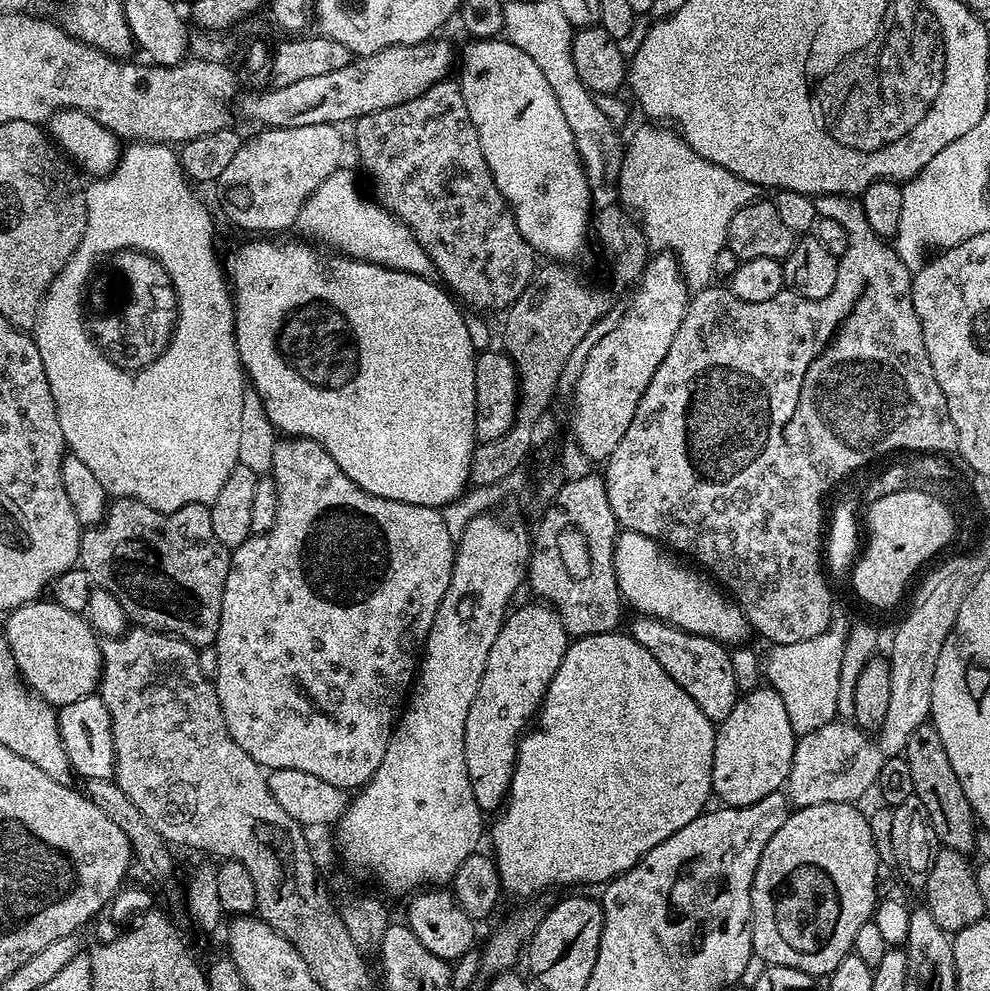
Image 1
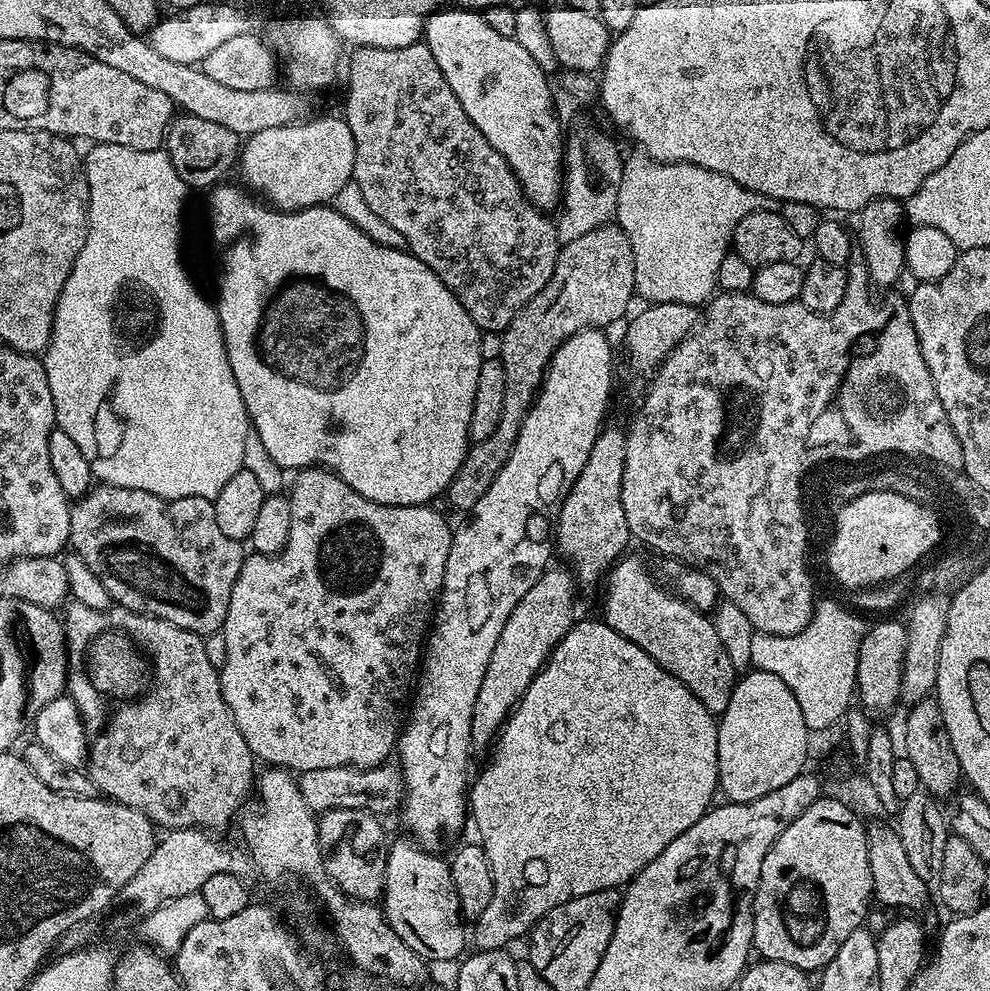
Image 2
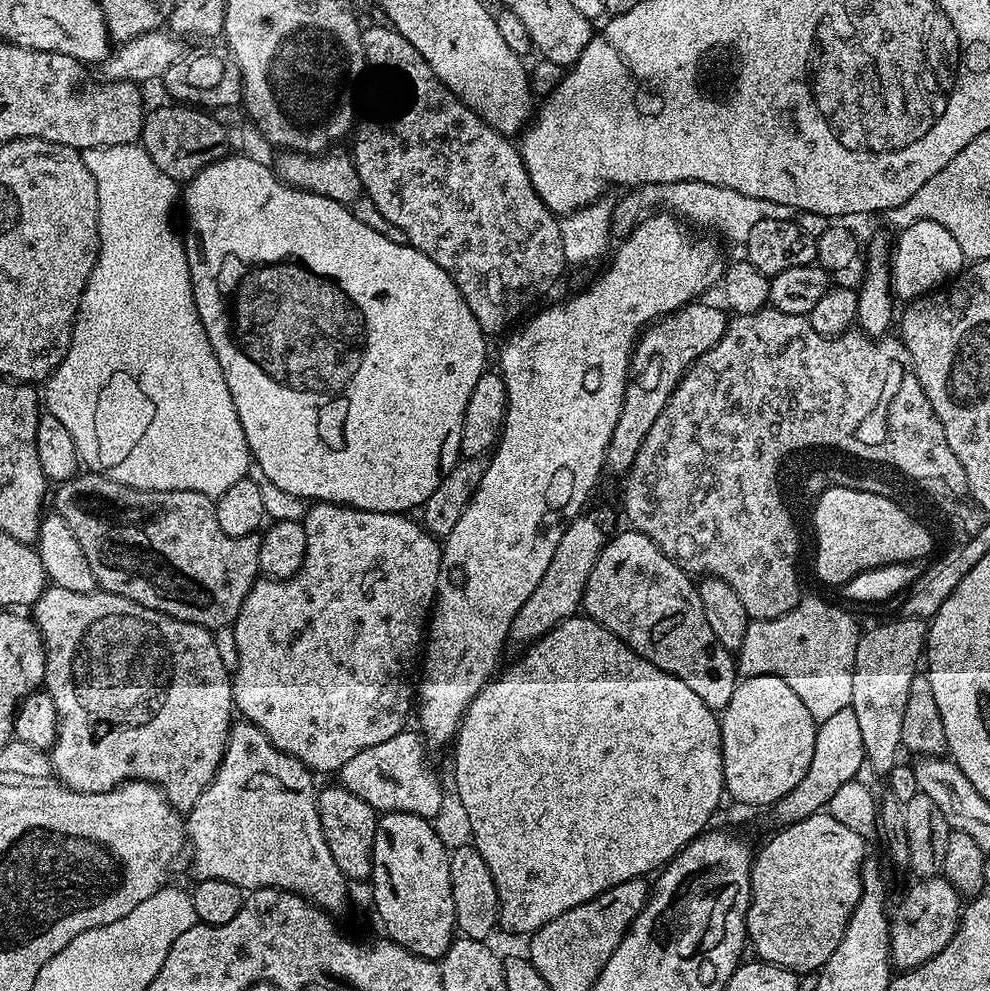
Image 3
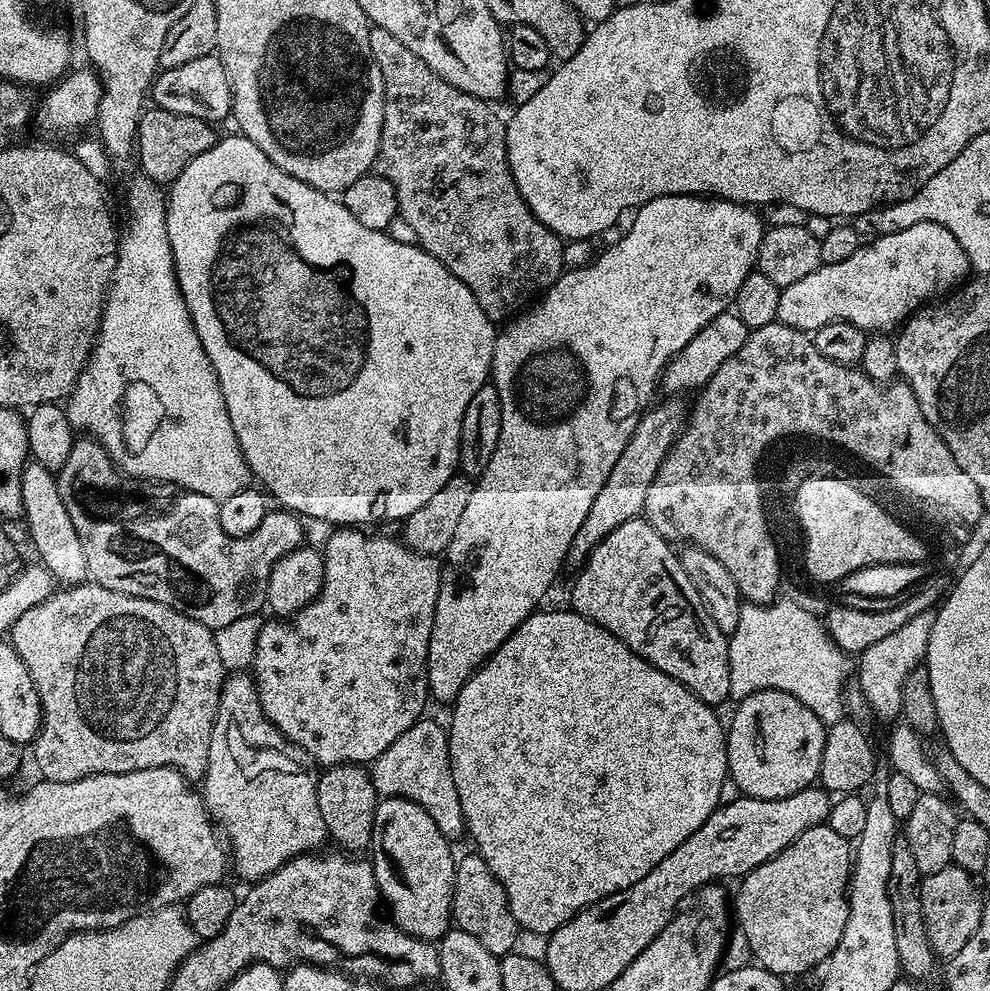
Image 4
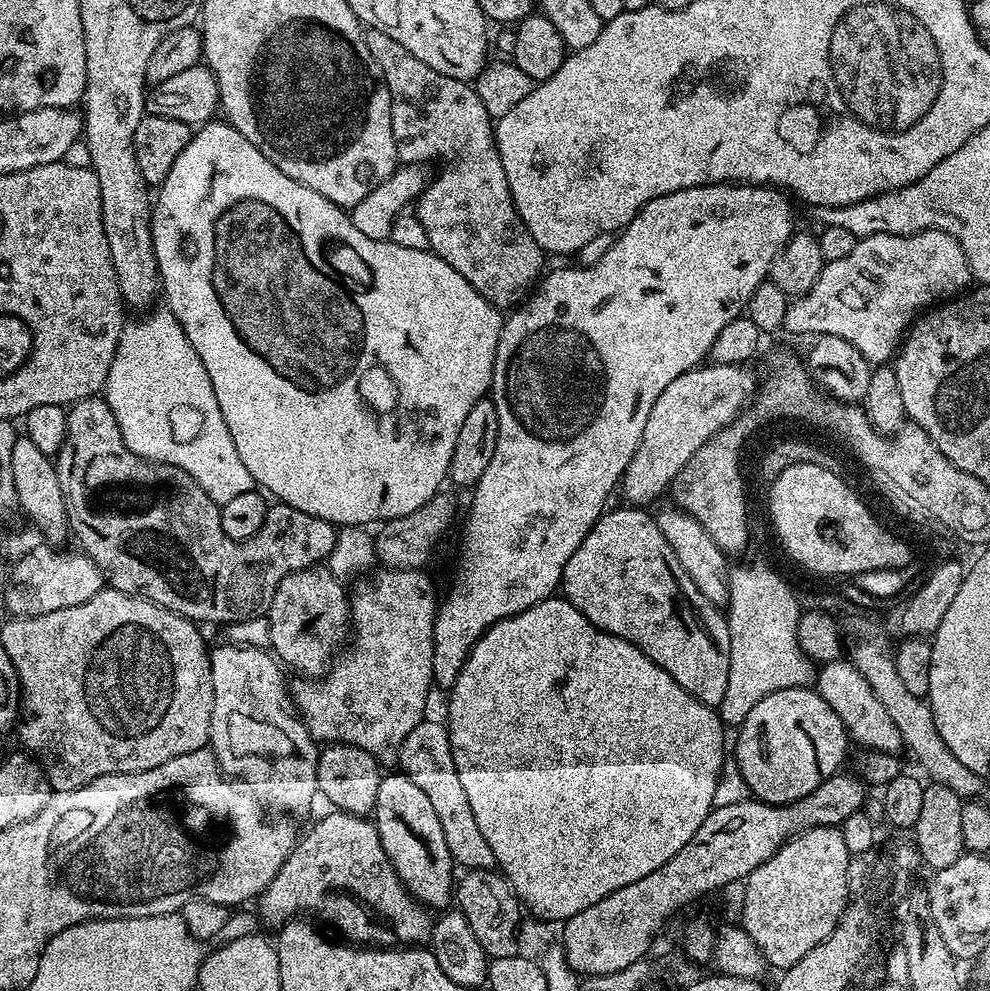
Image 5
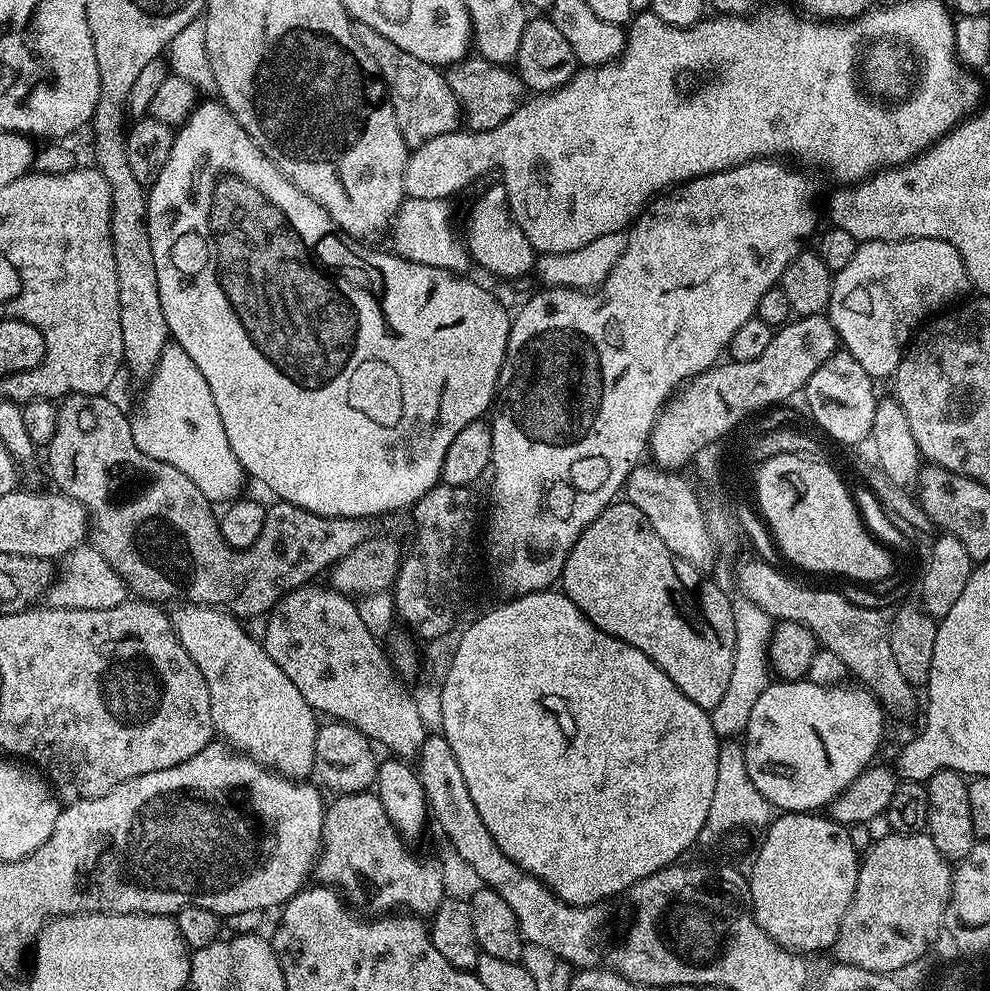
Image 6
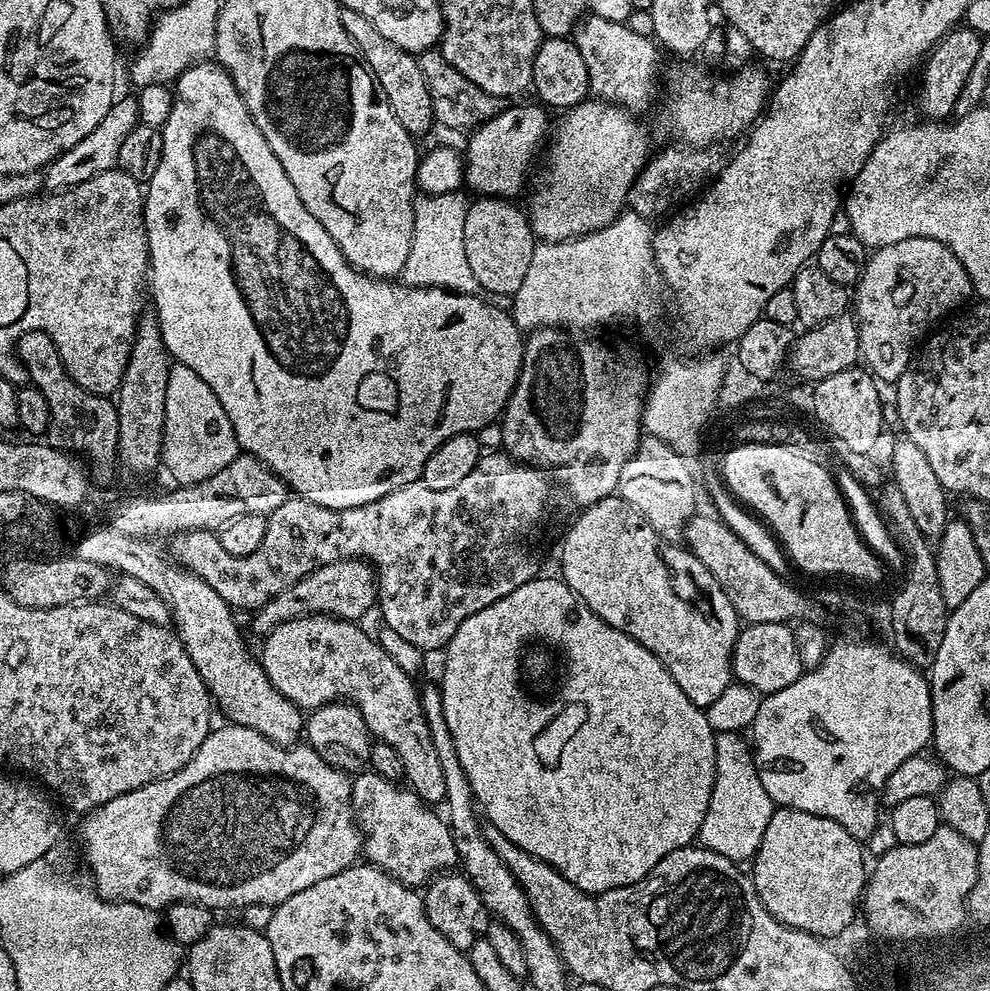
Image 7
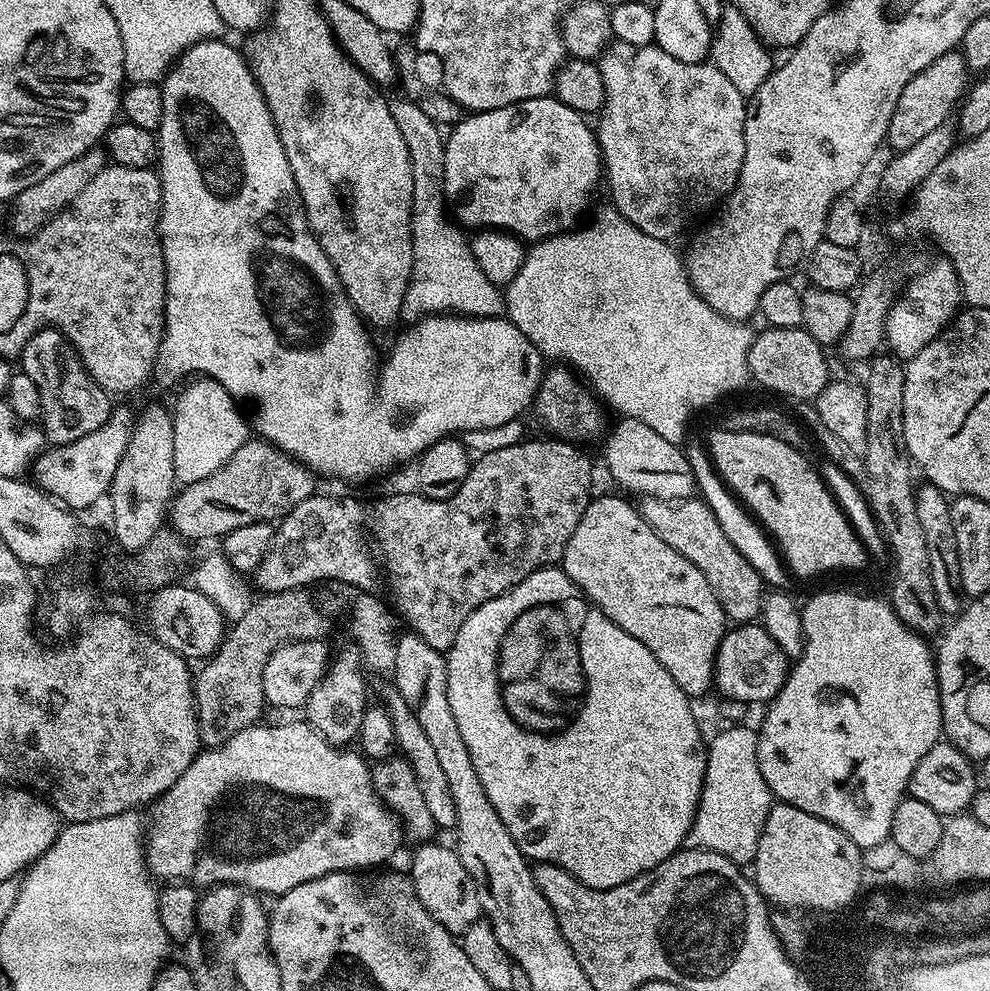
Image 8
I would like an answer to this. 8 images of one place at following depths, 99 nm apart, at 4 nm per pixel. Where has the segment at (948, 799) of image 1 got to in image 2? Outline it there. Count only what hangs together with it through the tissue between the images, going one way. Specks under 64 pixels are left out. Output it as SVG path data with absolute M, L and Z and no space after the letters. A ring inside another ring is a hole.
M930 695L911 705L907 711L908 717L904 720L903 755L908 756L910 762L914 762L914 770L918 770L923 791L933 798L948 795L951 797L957 791L955 788L962 784L962 773L958 754L954 754L954 742L950 742L950 734L946 730L946 718L942 718L939 702L935 695Z

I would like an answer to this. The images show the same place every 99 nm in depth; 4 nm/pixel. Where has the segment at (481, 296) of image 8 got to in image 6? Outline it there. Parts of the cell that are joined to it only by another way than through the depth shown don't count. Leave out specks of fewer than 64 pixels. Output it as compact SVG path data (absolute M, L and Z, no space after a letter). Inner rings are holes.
M406 198L400 204L396 212L396 218L390 226L390 237L392 236L391 251L396 255L406 258L410 262L418 262L422 266L438 266L442 270L450 270L457 274L467 273L470 266L469 251L461 237L456 237L452 229L452 208L448 200L414 200Z

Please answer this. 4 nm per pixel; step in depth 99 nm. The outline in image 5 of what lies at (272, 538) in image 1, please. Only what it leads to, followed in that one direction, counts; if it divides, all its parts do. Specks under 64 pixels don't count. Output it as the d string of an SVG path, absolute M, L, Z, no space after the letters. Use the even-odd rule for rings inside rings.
M410 568L380 570L380 573L373 578L372 584L358 585L356 593L353 591L350 596L350 628L354 633L354 640L356 636L356 648L350 649L351 647L349 647L343 654L337 655L336 659L332 661L328 675L319 678L296 678L296 681L291 681L290 699L313 740L324 746L329 744L358 746L362 750L366 750L366 754L370 754L384 766L397 763L400 747L406 738L406 734L410 734L410 730L414 730L414 726L418 726L421 720L425 719L427 712L424 711L428 708L428 695L431 694L432 688L434 689L432 678L434 674L434 626L436 625L438 611L438 596L436 600L436 588L432 585L432 580L426 573L427 571L424 570Z

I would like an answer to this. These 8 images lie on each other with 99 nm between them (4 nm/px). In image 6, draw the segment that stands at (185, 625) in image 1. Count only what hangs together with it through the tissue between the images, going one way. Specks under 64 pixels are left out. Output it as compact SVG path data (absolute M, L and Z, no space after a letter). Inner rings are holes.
M74 394L73 396L63 397L59 401L56 409L58 426L54 430L54 438L46 446L48 472L52 475L53 482L56 483L53 485L59 491L70 498L74 498L88 511L92 547L98 550L98 554L102 554L102 558L106 558L106 562L110 562L110 566L114 566L114 570L126 582L129 593L135 594L139 599L145 602L172 600L171 602L186 604L213 604L215 608L223 608L224 611L232 613L237 618L267 614L272 611L272 607L287 592L293 592L294 589L305 587L309 582L315 581L312 579L319 572L327 573L335 561L344 557L354 546L358 546L358 542L366 539L366 531L364 532L365 521L363 519L351 520L345 516L319 516L313 512L302 510L293 504L276 502L273 503L274 506L271 505L268 508L266 522L262 526L262 534L258 534L258 542L254 542L254 546L249 548L230 547L220 533L220 522L217 513L215 511L212 513L213 505L202 494L202 490L198 490L198 486L194 486L194 482L190 482L190 478L186 478L186 474L182 474L182 470L178 470L178 466L170 466L170 462L158 462L158 458L150 458L146 454L142 454L142 450L138 450L138 446L134 442L130 416L127 416L114 401L107 400L108 398L104 394L98 396Z

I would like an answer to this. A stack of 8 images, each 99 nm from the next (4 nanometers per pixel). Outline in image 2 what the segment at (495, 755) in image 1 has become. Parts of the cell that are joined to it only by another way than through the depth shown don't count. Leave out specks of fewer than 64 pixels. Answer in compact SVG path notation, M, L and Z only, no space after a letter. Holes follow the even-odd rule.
M549 567L526 590L522 602L510 610L510 618L506 618L506 626L502 626L502 634L498 634L498 646L494 646L494 654L490 654L490 666L486 666L486 678L482 678L482 690L478 690L478 698L474 702L474 718L472 719L472 748L484 748L497 739L504 727L505 720L512 714L516 703L524 696L530 682L544 667L556 644L561 640L578 619L576 613L576 588L578 581L567 567Z

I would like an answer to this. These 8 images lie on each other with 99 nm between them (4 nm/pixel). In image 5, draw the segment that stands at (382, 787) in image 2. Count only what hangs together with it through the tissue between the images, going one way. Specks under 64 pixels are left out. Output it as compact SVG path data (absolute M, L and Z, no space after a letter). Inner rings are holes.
M431 718L421 720L402 742L398 768L410 778L410 782L414 782L414 786L426 793L426 798L430 798L434 814L438 814L438 822L442 822L442 834L446 834L446 846L452 851L453 861L459 867L461 864L464 870L495 869L494 850L490 850L486 838L482 838L482 830L478 830L478 822L474 819L474 810L470 810L470 801L466 799L466 790L458 779L447 727Z

